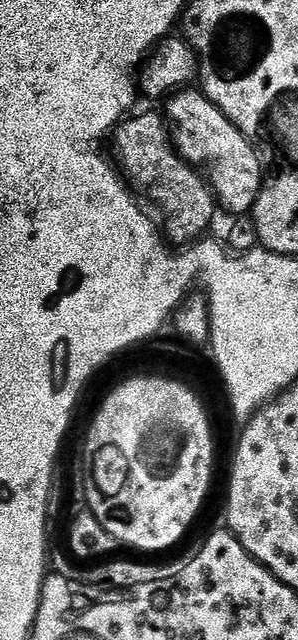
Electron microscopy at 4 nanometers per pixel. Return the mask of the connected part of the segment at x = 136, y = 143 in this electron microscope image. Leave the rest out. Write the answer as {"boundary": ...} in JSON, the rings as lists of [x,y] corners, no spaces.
{"boundary":[[[147,111],[144,115],[134,115],[124,118],[113,132],[114,162],[140,196],[148,195],[153,202],[159,203],[163,210],[161,227],[166,242],[171,245],[190,245],[210,232],[207,230],[215,219],[215,211],[217,212],[215,192],[211,190],[207,180],[179,156],[162,114],[154,115]]]}

